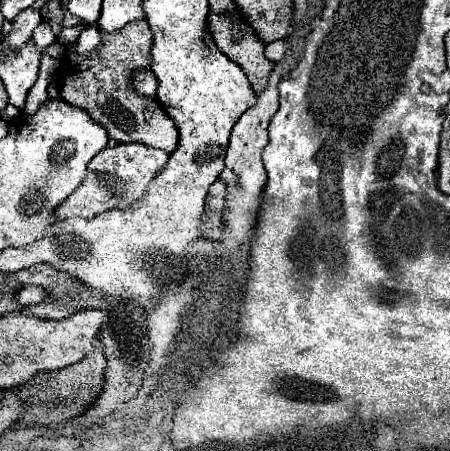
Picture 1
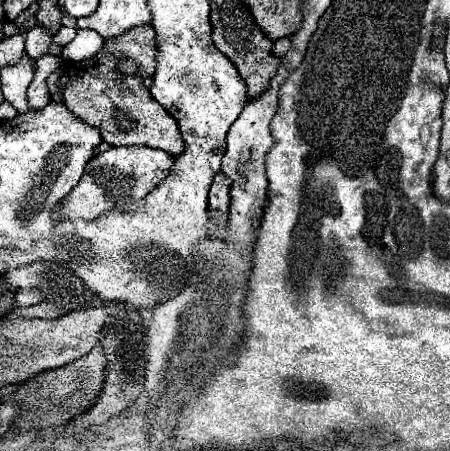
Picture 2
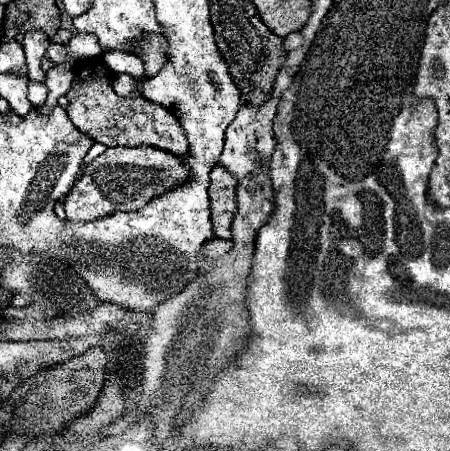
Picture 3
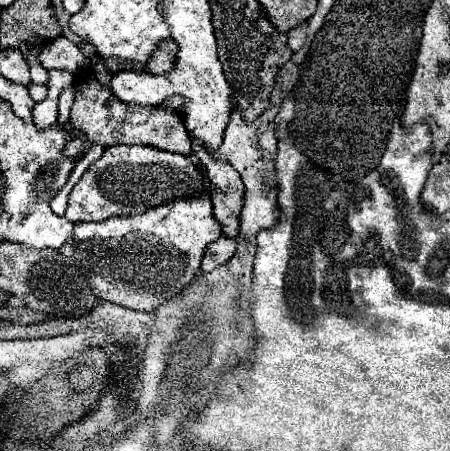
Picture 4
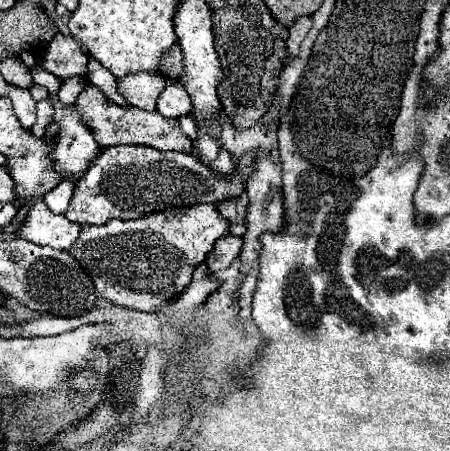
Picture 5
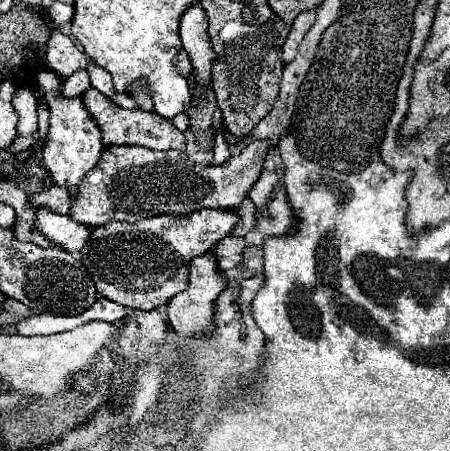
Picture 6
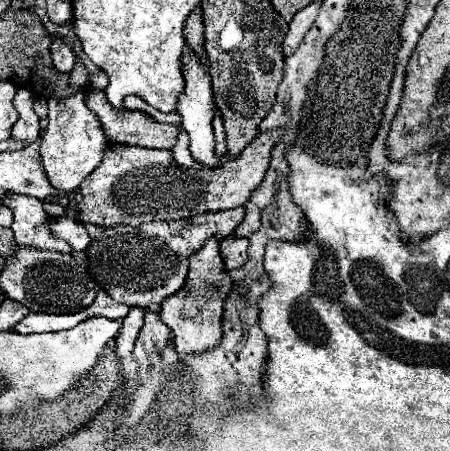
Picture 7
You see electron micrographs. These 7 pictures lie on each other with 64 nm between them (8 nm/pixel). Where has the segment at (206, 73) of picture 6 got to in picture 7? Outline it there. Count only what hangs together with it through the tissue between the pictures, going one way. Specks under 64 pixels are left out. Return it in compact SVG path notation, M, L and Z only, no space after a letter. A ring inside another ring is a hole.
M194 10L188 20L184 22L184 38L186 38L186 46L192 48L196 52L196 56L206 56L204 50L204 22L198 10Z

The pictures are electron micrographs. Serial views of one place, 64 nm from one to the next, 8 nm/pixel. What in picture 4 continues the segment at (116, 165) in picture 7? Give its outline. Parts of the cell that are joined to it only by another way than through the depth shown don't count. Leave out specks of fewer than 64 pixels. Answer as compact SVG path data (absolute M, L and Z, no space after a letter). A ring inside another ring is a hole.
M112 146L104 150L72 188L66 218L70 222L102 222L110 216L142 214L150 206L200 192L210 194L210 182L186 156L152 146ZM176 168L180 168L180 172Z

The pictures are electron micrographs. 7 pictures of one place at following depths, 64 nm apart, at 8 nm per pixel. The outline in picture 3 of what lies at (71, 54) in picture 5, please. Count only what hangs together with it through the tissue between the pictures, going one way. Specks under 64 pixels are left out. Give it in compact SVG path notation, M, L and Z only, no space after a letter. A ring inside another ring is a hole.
M50 44L50 48L46 50L46 56L54 64L62 64L64 62L64 56L66 56L66 46L64 44Z

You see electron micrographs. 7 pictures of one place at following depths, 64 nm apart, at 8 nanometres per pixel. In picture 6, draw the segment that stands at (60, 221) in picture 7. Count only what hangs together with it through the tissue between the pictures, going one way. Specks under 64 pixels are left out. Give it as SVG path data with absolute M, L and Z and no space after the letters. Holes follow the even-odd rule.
M40 206L40 212L36 212L36 232L44 232L44 236L62 250L76 252L84 246L90 228L74 222L70 216L62 216Z

